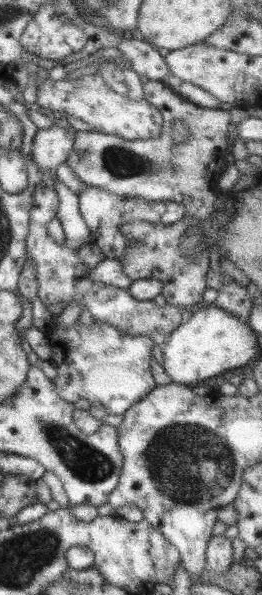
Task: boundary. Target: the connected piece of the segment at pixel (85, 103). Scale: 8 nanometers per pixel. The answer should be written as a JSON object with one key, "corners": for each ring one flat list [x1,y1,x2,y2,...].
{"corners":[[97,74,79,80,50,80,37,82,35,103,47,110,70,114,87,122,93,131,112,134,125,140,157,138,161,134,163,116,161,111,147,99,135,101,111,90]]}

